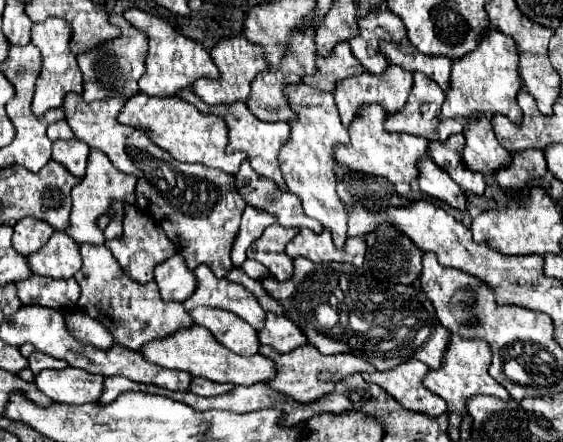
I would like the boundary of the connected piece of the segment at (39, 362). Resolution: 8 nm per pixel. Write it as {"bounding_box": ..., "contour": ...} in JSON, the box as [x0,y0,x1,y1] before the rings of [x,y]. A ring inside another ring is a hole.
{"bounding_box":[29,350,67,374],"contour":[[[35,350],[35,352],[29,356],[29,368],[33,370],[33,374],[39,374],[39,372],[45,370],[45,368],[55,368],[55,370],[67,368],[67,364],[61,362],[61,360],[57,360],[57,358],[49,358],[47,354],[41,354],[41,352]]]}

